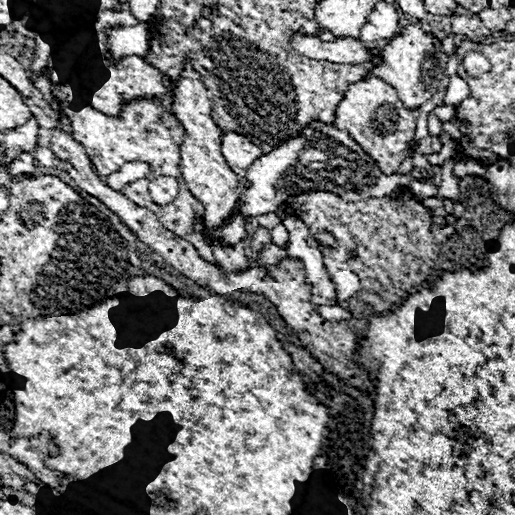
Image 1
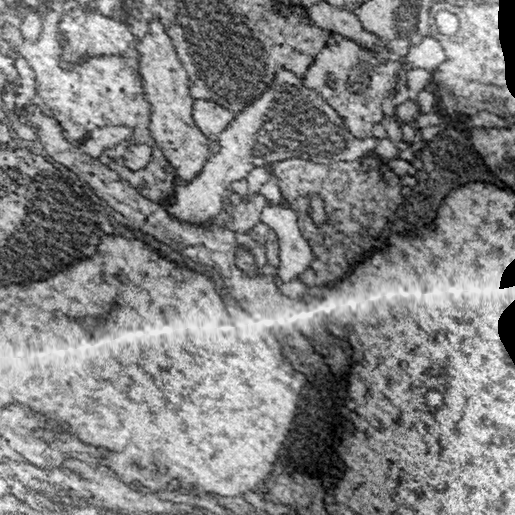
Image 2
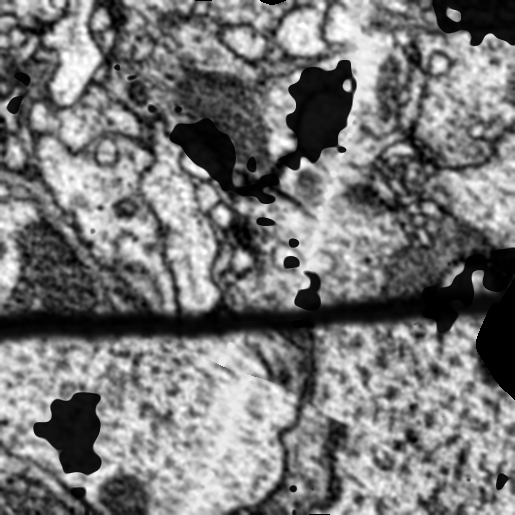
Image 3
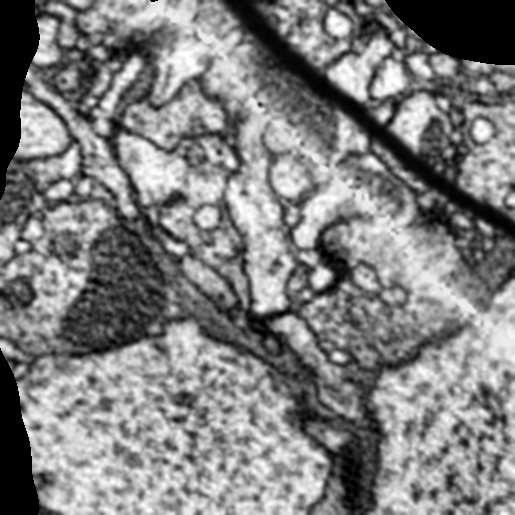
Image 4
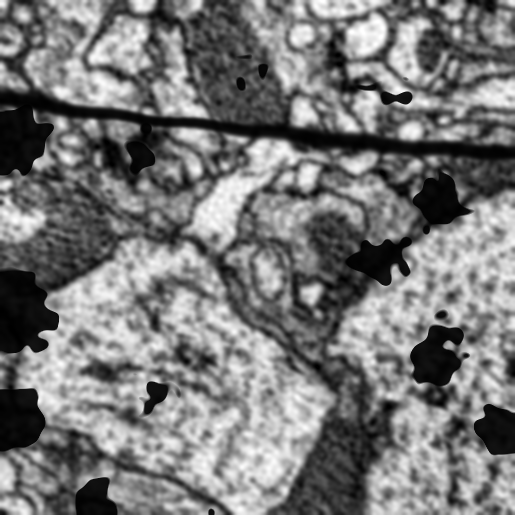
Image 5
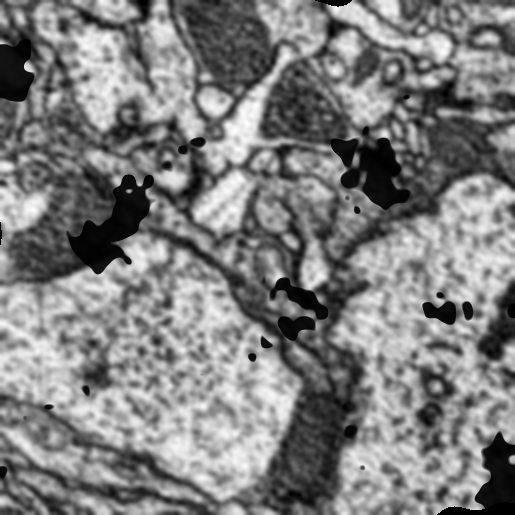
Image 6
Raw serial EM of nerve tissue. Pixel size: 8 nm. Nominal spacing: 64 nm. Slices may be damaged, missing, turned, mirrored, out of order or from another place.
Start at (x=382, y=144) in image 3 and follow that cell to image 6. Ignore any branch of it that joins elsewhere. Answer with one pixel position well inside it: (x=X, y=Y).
(x=415, y=101)

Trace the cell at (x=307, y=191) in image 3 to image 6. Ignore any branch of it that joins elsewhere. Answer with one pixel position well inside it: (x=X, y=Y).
(x=290, y=106)

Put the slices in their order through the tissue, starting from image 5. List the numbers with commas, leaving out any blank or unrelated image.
5, 6, 2, 1, 4, 3

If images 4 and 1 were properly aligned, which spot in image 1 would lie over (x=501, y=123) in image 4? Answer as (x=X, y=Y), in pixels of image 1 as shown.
(x=493, y=59)

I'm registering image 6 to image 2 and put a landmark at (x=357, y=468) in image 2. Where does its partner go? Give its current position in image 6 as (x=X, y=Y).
(x=351, y=479)

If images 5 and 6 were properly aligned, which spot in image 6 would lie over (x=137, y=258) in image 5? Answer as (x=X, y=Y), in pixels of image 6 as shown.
(x=140, y=248)

